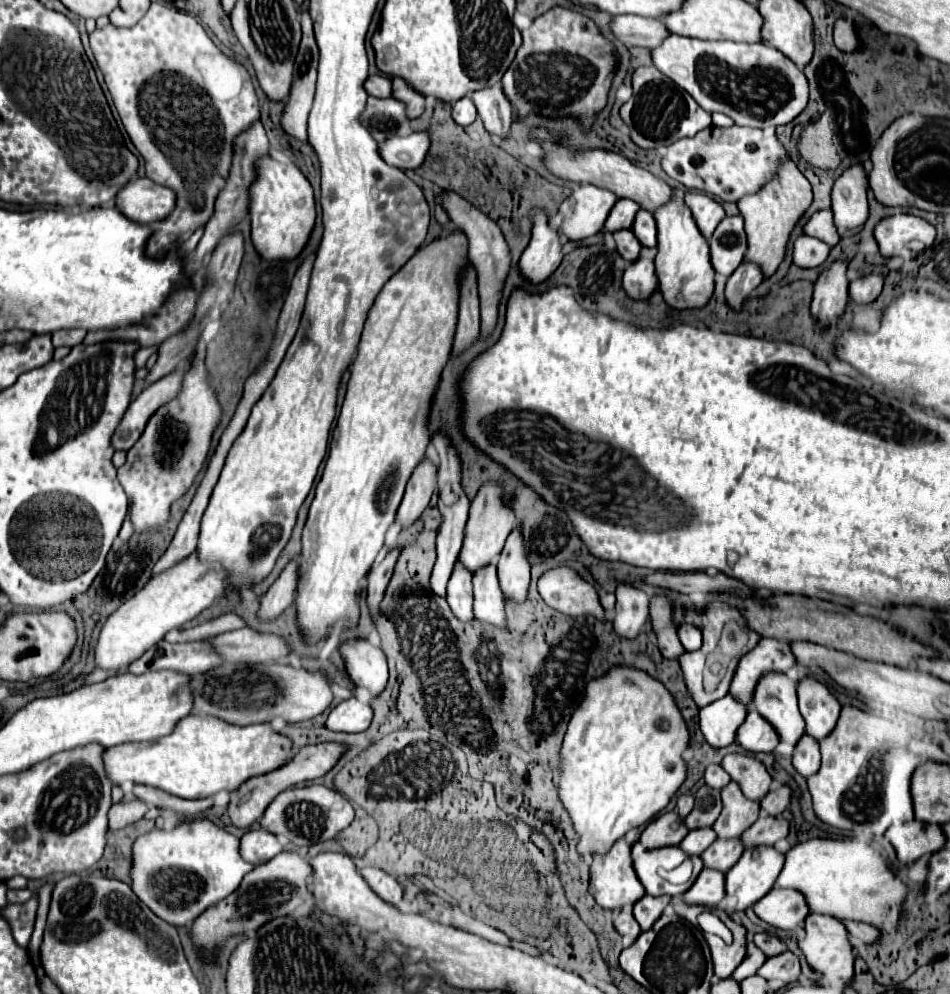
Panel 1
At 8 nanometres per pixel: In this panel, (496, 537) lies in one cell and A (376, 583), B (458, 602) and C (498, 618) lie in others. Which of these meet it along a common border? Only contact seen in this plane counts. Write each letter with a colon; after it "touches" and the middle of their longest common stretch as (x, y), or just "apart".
A: apart
B: touches (464, 565)
C: touches (484, 565)

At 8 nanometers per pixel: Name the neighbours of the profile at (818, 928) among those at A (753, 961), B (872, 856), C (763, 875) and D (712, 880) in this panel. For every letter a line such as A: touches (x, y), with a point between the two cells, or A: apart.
A: apart
B: touches (828, 915)
C: apart
D: apart

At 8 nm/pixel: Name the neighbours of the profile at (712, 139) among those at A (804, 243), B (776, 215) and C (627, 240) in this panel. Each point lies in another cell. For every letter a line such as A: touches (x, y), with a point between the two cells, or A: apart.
A: apart
B: touches (765, 185)
C: apart

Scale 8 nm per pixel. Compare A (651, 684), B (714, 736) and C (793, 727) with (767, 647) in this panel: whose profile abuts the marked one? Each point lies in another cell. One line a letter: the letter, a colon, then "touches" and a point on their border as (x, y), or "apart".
A: apart
B: touches (739, 699)
C: touches (758, 682)

